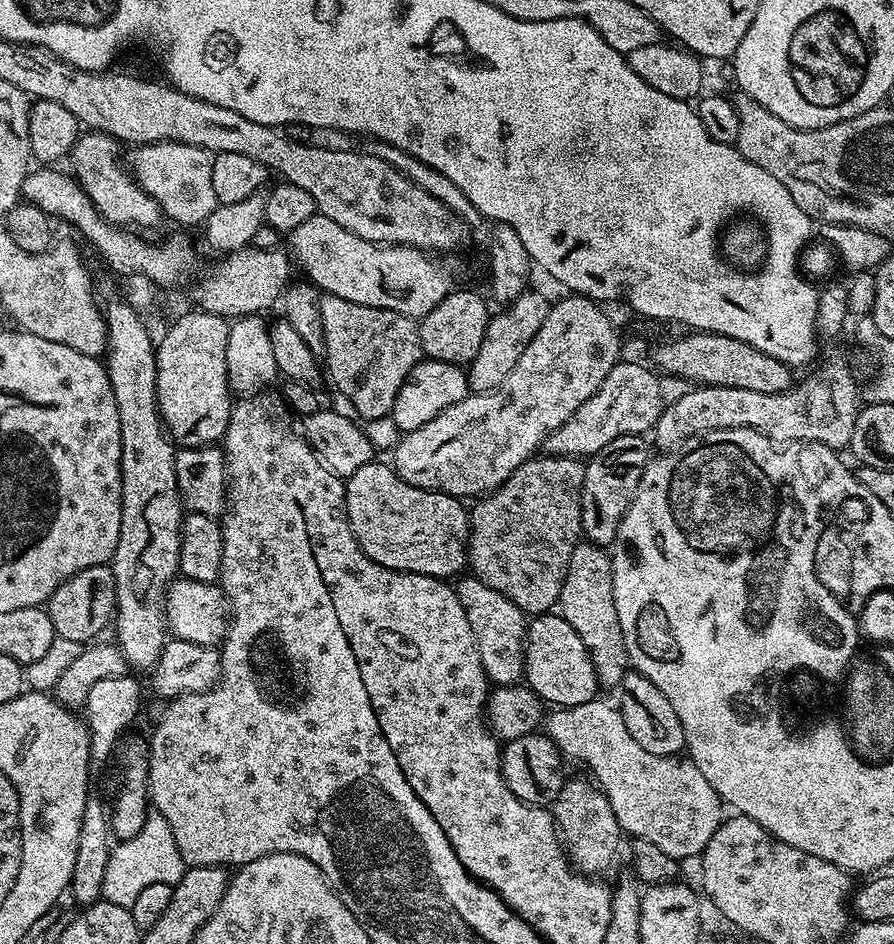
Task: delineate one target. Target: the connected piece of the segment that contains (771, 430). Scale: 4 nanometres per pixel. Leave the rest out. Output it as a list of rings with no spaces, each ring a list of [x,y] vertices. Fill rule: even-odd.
[[[842,358],[828,361],[816,374],[780,394],[761,394],[741,387],[694,386],[672,404],[665,405],[654,429],[661,449],[679,446],[691,436],[712,429],[753,428],[773,442],[825,444],[837,450],[851,445],[854,426],[862,409],[860,383]]]

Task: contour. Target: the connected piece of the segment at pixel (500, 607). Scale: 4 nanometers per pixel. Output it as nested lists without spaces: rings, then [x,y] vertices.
[[[471,574],[459,577],[453,585],[462,610],[474,632],[479,657],[489,681],[496,686],[519,683],[524,675],[524,651],[527,639],[527,615],[505,595],[491,590]]]

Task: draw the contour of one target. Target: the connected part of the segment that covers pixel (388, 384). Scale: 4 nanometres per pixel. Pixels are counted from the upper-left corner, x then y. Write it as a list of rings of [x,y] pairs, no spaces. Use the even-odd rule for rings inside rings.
[[[325,295],[321,302],[321,316],[322,334],[325,335],[322,360],[326,365],[327,379],[329,376],[333,386],[352,403],[351,411],[361,421],[375,421],[383,416],[391,416],[394,398],[398,398],[402,382],[406,382],[410,370],[414,370],[414,366],[422,359],[419,323],[413,317],[403,316],[394,310],[358,306],[358,302],[346,302],[346,298],[329,295]]]

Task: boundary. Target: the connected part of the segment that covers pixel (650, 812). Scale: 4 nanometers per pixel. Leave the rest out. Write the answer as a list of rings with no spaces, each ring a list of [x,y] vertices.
[[[595,698],[581,705],[557,707],[547,713],[542,724],[543,731],[558,746],[565,761],[585,764],[587,775],[591,777],[597,788],[602,789],[614,814],[618,818],[621,833],[637,840],[654,842],[654,846],[662,849],[671,860],[683,862],[693,856],[699,857],[705,846],[714,838],[714,830],[718,830],[720,821],[725,819],[726,808],[720,795],[706,782],[702,770],[694,766],[687,755],[659,756],[650,754],[650,750],[642,750],[634,738],[630,738],[630,730],[626,730],[626,722],[622,722],[622,714],[615,703],[607,704],[602,698]]]

